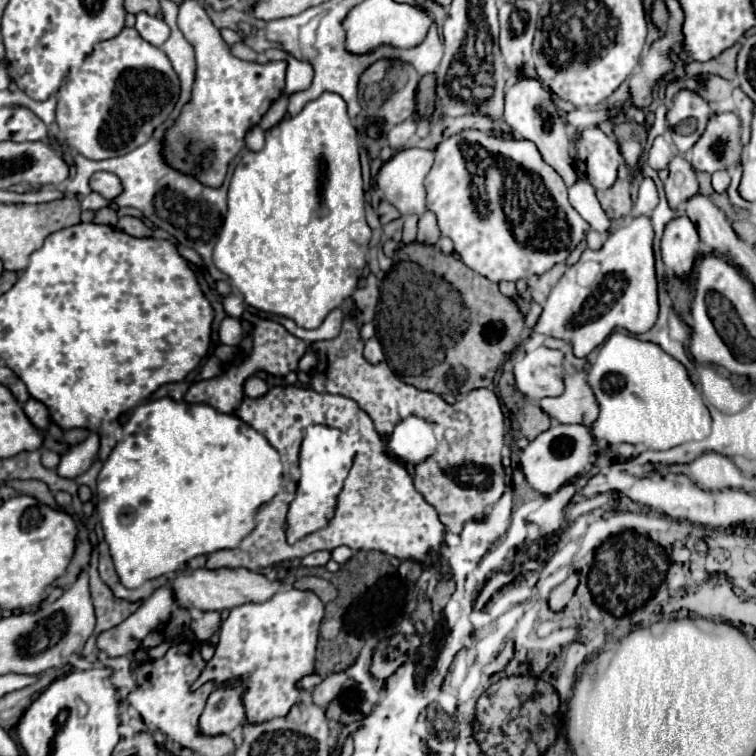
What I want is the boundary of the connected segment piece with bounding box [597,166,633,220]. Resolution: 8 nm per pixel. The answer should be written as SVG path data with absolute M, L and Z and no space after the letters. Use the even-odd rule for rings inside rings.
M621 166L615 186L611 186L605 192L601 192L601 190L597 192L597 200L601 202L601 208L605 210L609 220L619 220L631 212L633 202L631 202L629 188L631 188L631 174L629 174L627 166Z

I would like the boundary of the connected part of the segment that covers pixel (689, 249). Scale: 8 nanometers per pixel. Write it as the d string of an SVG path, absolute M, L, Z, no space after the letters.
M687 216L675 218L667 224L661 238L661 254L667 268L675 272L677 278L687 278L699 256L699 236L695 224Z

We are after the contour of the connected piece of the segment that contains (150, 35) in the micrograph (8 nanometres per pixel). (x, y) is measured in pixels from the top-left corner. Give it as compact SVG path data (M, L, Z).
M145 12L137 14L137 24L135 30L141 34L141 38L145 38L147 42L151 42L153 46L161 46L167 38L169 38L169 28L167 24L157 18L157 16L149 16Z

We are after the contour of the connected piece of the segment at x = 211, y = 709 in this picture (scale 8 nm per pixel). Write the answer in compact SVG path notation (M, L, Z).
M231 682L211 692L207 706L199 718L199 732L205 736L229 734L245 722L243 686Z

